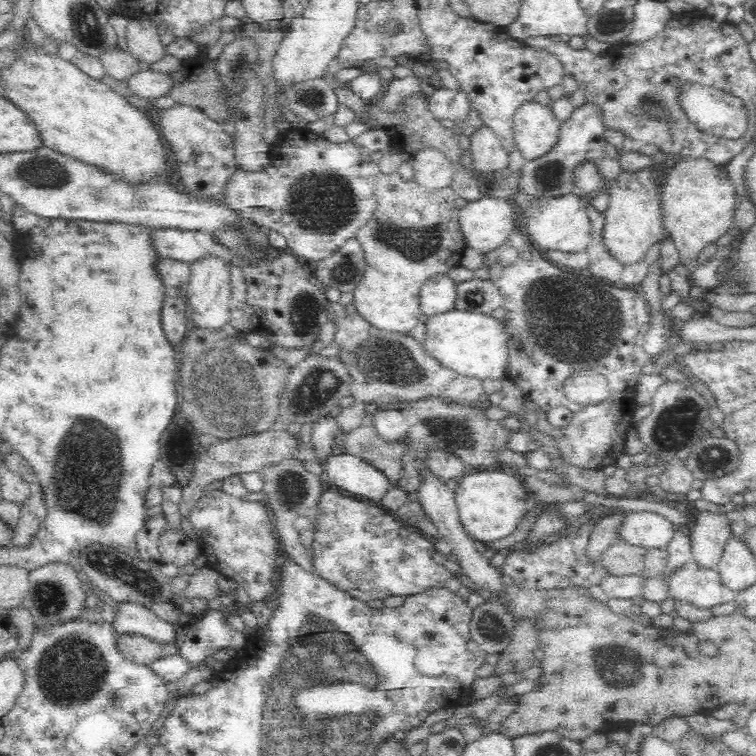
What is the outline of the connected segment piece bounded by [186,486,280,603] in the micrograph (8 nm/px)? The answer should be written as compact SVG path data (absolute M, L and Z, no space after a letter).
M218 486L207 489L188 510L186 517L202 539L202 551L210 569L235 580L248 593L252 603L266 601L274 590L273 573L278 560L277 539L272 534L268 511L258 501L244 501L222 493Z

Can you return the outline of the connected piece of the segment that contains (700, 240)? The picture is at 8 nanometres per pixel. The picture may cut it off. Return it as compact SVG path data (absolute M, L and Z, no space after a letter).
M705 158L680 159L670 168L665 180L664 185L660 186L663 227L679 250L681 263L689 271L694 271L698 266L698 253L719 239L729 228L732 229L736 211L735 187L728 178L726 166L716 166Z

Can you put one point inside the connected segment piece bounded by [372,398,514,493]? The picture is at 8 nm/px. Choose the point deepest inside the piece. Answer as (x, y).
(463, 429)

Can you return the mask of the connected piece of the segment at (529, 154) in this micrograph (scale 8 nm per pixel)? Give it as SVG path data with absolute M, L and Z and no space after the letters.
M530 103L514 113L512 135L524 162L544 156L558 143L561 123L551 108Z

